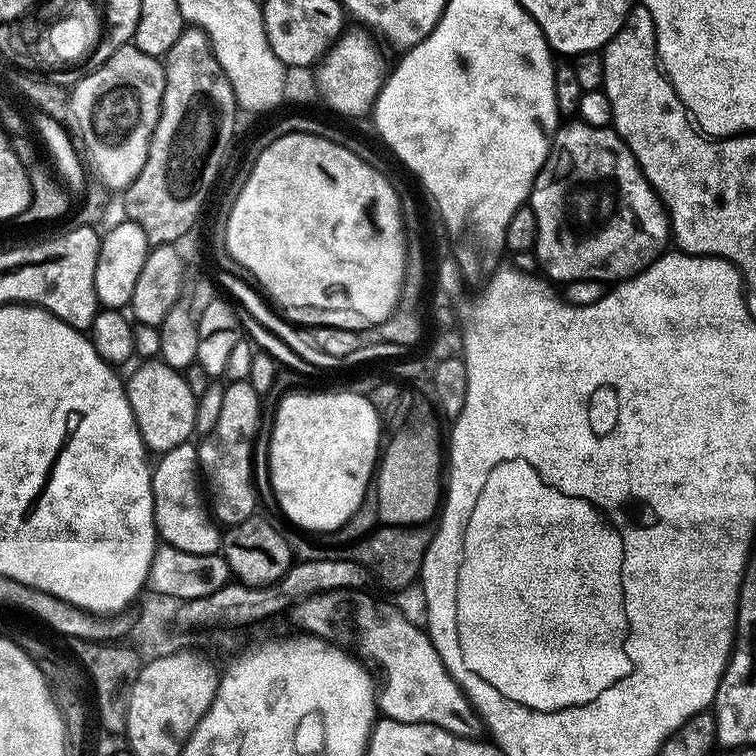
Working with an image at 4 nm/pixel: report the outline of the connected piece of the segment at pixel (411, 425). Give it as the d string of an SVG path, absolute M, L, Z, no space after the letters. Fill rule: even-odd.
M413 399L409 403L408 419L397 432L387 437L374 473L376 512L380 515L379 523L384 526L427 525L428 519L437 515L442 504L442 469L446 460L442 455L442 444L440 448L440 424L432 417L433 405L420 400Z

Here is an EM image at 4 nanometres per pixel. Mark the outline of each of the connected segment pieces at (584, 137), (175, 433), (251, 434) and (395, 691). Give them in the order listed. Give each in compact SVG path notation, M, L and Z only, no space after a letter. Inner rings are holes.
M583 122L557 127L552 149L532 187L530 206L538 218L534 253L549 281L599 280L619 282L650 267L669 247L670 225L664 203L644 177L634 154L611 127L595 128Z
M144 362L139 366L141 368L138 369L132 377L127 377L126 391L128 394L128 401L130 402L130 410L134 414L136 425L138 426L138 430L140 431L140 433L142 434L142 438L144 439L145 449L152 451L153 448L153 450L156 451L156 454L163 454L165 452L169 452L170 450L174 450L174 446L182 446L183 444L189 443L189 441L193 439L195 433L195 412L198 398L194 394L190 394L190 386L187 384L187 382L185 382L183 375L181 375L181 373L177 371L177 369L171 368L170 365L163 362Z
M248 379L231 381L222 394L222 410L219 411L217 425L198 444L200 471L210 497L210 511L224 526L246 522L257 515L256 483L252 481L252 447L260 421L260 397L261 393L250 386Z
M373 599L362 628L365 653L359 659L380 667L378 708L387 719L407 724L433 724L455 736L476 738L486 724L460 683L446 670L427 631L407 620L392 604Z

